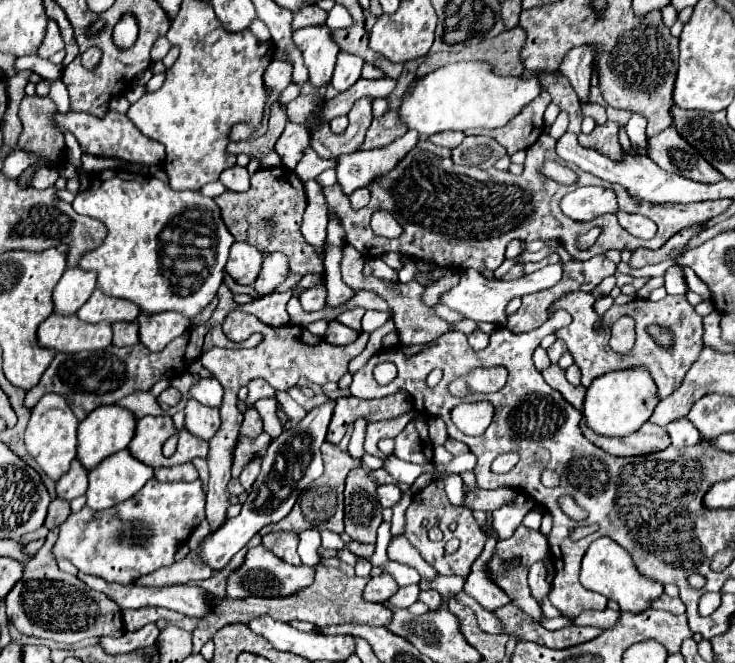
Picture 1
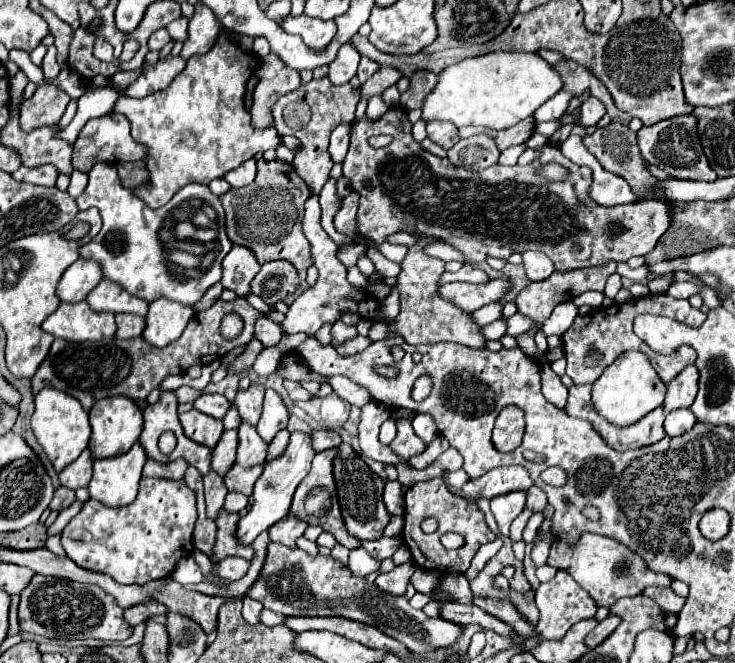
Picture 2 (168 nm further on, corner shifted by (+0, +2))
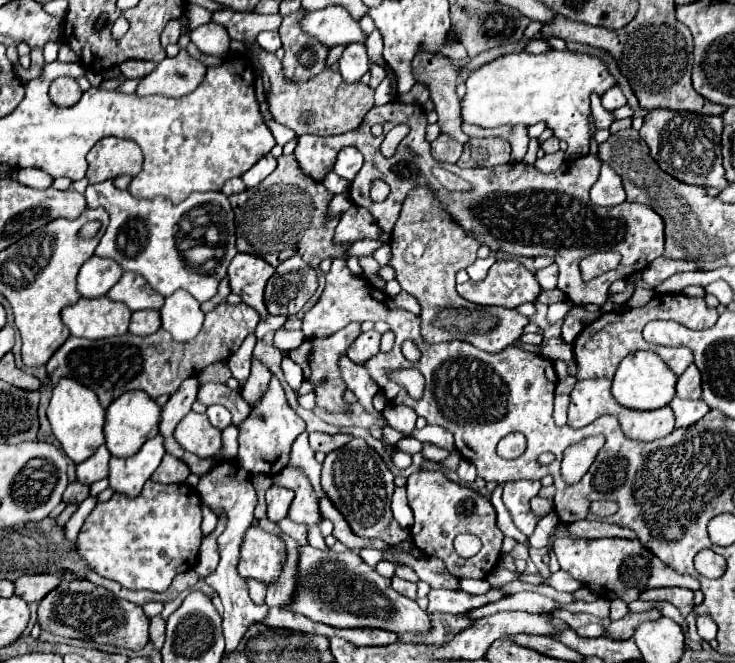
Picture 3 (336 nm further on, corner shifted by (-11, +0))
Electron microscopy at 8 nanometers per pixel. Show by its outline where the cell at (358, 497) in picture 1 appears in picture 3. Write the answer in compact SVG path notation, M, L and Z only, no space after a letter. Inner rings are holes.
M352 439L348 445L326 455L322 463L322 489L332 499L334 507L344 515L350 529L360 537L378 537L390 545L412 541L410 531L404 531L392 517L390 499L394 493L394 475L382 455L364 439Z

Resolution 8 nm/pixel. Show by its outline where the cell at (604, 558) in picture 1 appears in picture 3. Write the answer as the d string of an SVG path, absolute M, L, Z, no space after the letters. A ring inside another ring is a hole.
M558 525L554 537L554 555L562 571L582 581L590 591L602 599L622 599L626 603L638 599L638 595L652 587L686 587L700 589L696 577L680 575L652 555L638 539L572 539L566 533L566 525Z

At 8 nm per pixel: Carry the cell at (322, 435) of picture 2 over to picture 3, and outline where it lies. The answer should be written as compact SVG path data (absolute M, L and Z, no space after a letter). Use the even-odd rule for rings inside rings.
M310 433L310 447L314 451L322 451L322 453L330 453L338 447L342 447L344 443L352 441L352 435L326 435L326 433Z

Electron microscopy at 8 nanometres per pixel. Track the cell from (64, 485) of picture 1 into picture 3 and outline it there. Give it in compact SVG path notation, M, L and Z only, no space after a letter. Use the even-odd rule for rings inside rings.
M102 445L100 449L96 449L96 453L90 459L86 459L76 467L78 481L92 485L94 481L104 479L108 475L108 461L110 461L110 451Z

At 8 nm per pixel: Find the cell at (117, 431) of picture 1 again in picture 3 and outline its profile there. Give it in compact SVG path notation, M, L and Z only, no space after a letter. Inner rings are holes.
M128 391L120 395L108 409L106 409L106 447L114 457L130 457L138 453L138 449L152 437L152 433L158 433L160 423L160 407L158 403L144 391Z

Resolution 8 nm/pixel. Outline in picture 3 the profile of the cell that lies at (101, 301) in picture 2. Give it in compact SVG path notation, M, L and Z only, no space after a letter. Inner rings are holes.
M126 271L120 277L120 281L108 291L108 297L112 301L126 303L130 311L160 309L164 305L164 297L158 291L152 291L142 275L136 275L132 271Z

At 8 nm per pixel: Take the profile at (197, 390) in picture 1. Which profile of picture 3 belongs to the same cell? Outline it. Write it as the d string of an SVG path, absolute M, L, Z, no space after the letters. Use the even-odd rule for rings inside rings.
M210 405L208 411L206 411L210 423L218 429L226 429L228 425L232 425L232 417L230 417L230 411L222 405Z

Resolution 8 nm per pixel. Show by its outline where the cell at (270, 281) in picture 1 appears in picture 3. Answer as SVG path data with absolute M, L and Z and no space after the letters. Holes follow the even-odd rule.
M294 255L276 267L276 273L266 283L264 303L270 315L296 315L304 303L316 293L316 271Z

